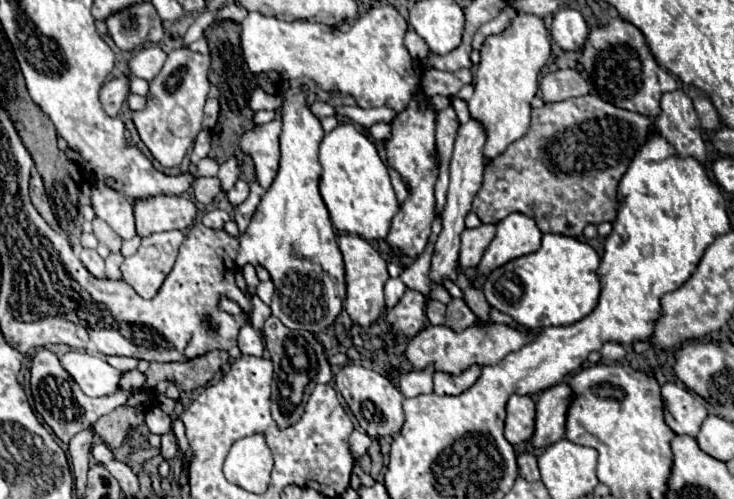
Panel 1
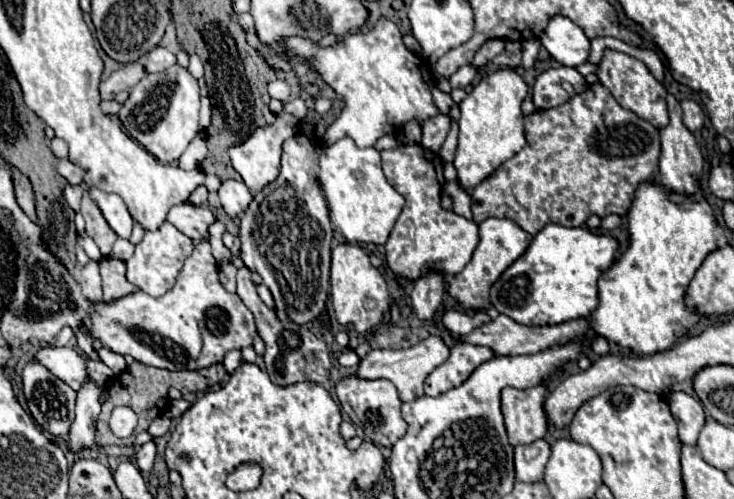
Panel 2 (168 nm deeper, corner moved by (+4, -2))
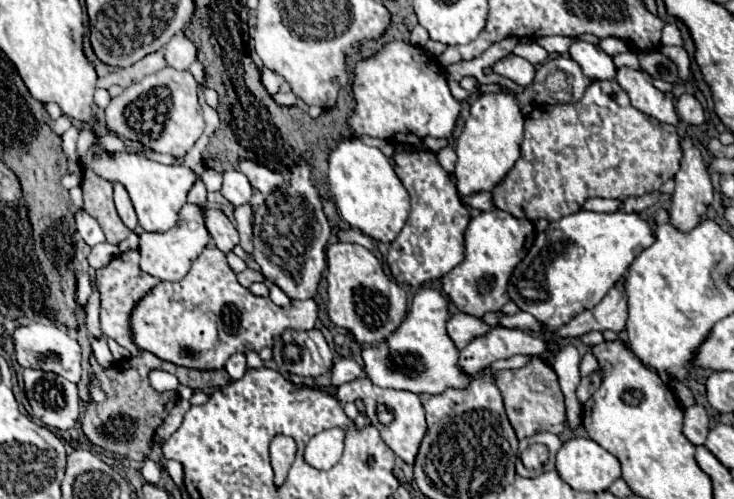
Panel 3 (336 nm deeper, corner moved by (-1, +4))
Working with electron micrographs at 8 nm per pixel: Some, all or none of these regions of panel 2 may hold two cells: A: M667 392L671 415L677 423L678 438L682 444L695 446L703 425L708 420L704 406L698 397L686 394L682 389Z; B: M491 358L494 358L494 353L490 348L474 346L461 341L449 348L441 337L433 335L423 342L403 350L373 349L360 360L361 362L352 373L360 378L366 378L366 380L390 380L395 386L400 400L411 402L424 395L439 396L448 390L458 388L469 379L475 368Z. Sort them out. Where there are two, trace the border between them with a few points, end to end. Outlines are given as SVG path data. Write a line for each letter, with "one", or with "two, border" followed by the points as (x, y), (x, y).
A: one
B: two, border (450, 348), (448, 356), (426, 376), (423, 382), (424, 394)

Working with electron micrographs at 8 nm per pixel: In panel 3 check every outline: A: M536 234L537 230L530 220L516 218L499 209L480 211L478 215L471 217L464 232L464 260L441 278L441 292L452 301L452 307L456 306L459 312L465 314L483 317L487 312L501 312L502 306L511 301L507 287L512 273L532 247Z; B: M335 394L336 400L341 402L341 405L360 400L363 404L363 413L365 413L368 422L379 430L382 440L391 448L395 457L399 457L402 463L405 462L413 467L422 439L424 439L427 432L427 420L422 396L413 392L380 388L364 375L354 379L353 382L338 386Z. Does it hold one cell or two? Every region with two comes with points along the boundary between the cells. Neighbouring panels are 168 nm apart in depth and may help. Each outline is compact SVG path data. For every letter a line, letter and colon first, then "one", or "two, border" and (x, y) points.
A: one
B: one

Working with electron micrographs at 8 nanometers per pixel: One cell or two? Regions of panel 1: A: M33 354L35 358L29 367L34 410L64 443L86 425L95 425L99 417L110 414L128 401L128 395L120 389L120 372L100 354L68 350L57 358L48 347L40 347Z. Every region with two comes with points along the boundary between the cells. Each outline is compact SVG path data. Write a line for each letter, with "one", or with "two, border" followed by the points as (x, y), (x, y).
A: two, border (59, 358), (60, 365), (87, 395), (107, 395), (119, 389)

